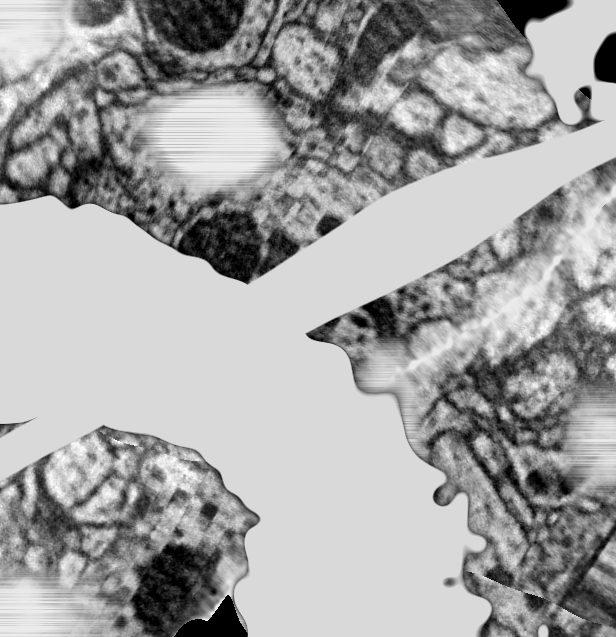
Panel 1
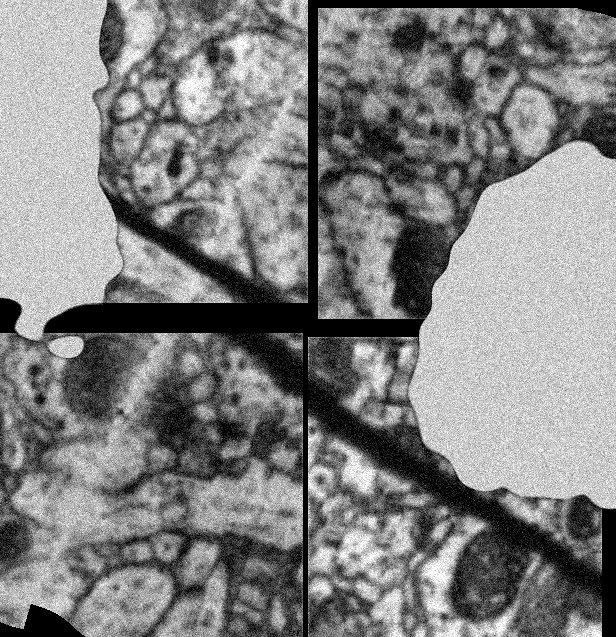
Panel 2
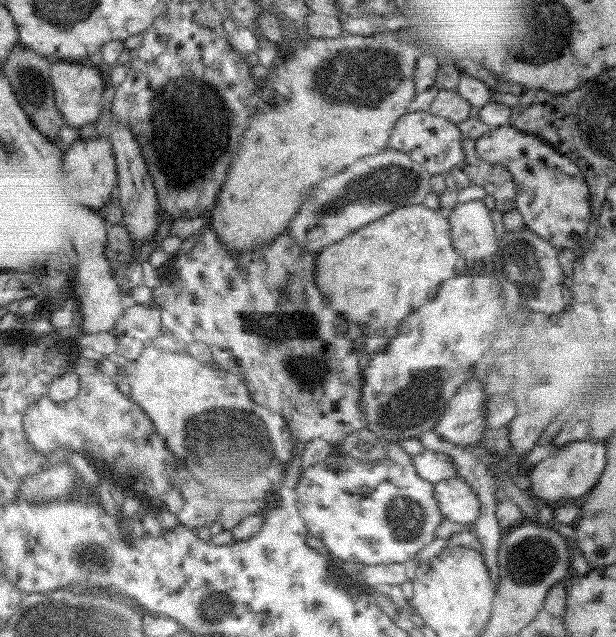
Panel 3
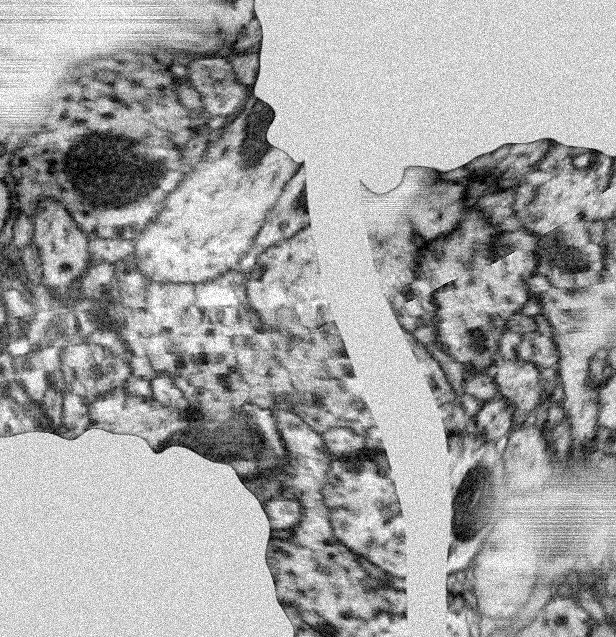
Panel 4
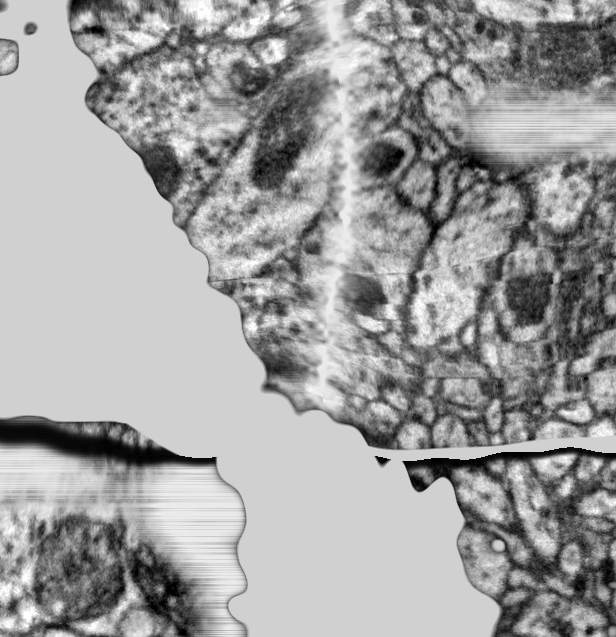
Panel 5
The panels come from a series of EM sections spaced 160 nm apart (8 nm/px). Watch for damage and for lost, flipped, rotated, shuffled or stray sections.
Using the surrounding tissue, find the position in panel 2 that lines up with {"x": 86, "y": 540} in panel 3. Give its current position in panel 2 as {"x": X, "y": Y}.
{"x": 474, "y": 578}

